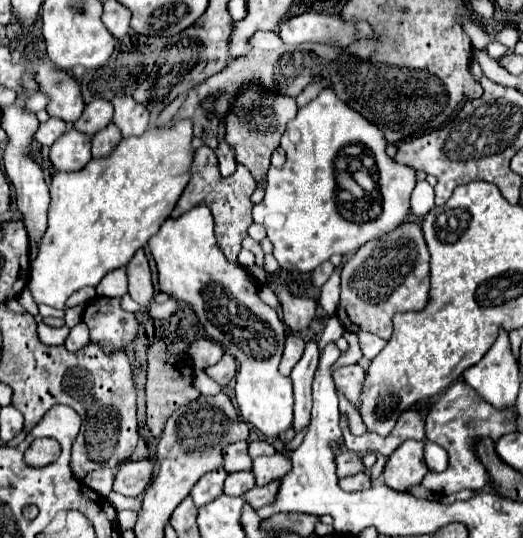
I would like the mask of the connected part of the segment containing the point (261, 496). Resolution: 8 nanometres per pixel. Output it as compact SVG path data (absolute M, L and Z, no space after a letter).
M273 480L273 482L265 484L265 486L255 486L255 488L251 488L251 490L245 494L245 500L247 500L255 510L261 508L261 506L265 506L265 504L271 504L271 502L275 500L277 492L279 492L279 484L281 484L281 480Z

